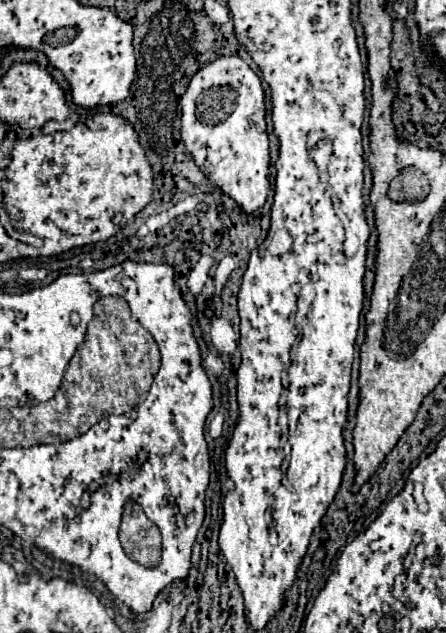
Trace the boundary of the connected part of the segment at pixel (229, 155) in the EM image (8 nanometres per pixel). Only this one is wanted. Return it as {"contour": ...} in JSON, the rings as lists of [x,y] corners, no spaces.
{"contour":[[[222,56],[204,68],[200,68],[180,98],[182,108],[182,142],[186,150],[192,154],[196,166],[208,176],[212,184],[216,184],[226,196],[230,196],[246,214],[256,212],[264,206],[270,190],[268,182],[268,134],[266,134],[266,108],[264,108],[264,90],[260,78],[252,72],[252,68],[238,56]]]}

